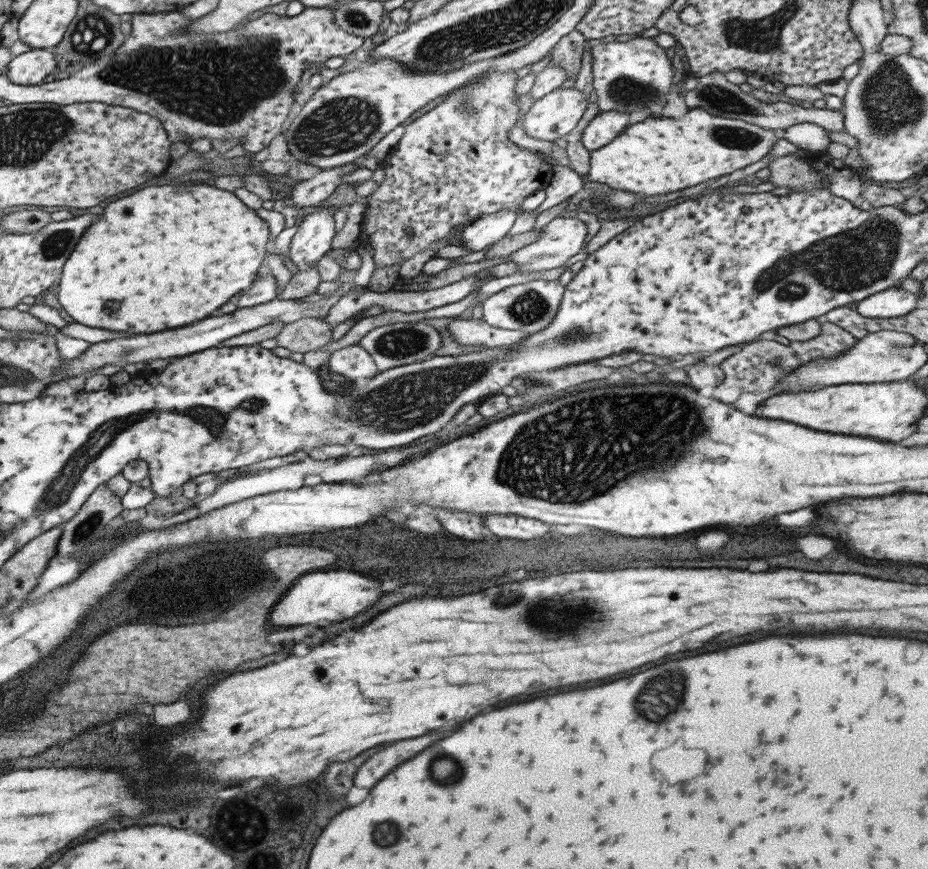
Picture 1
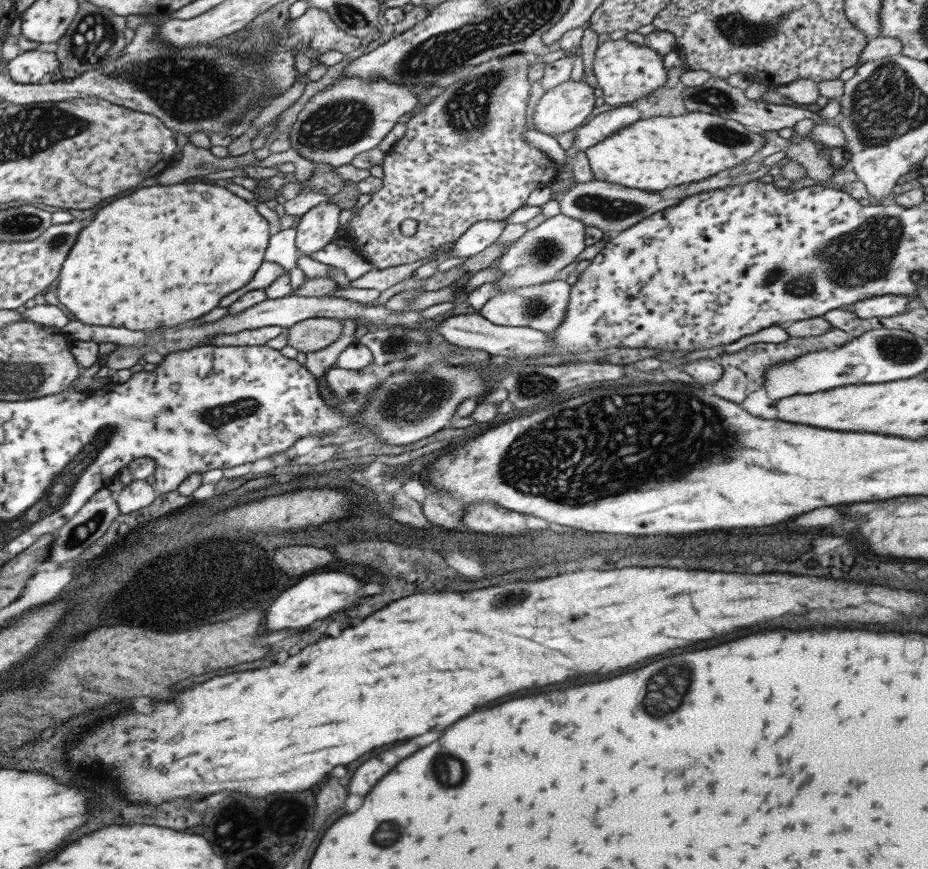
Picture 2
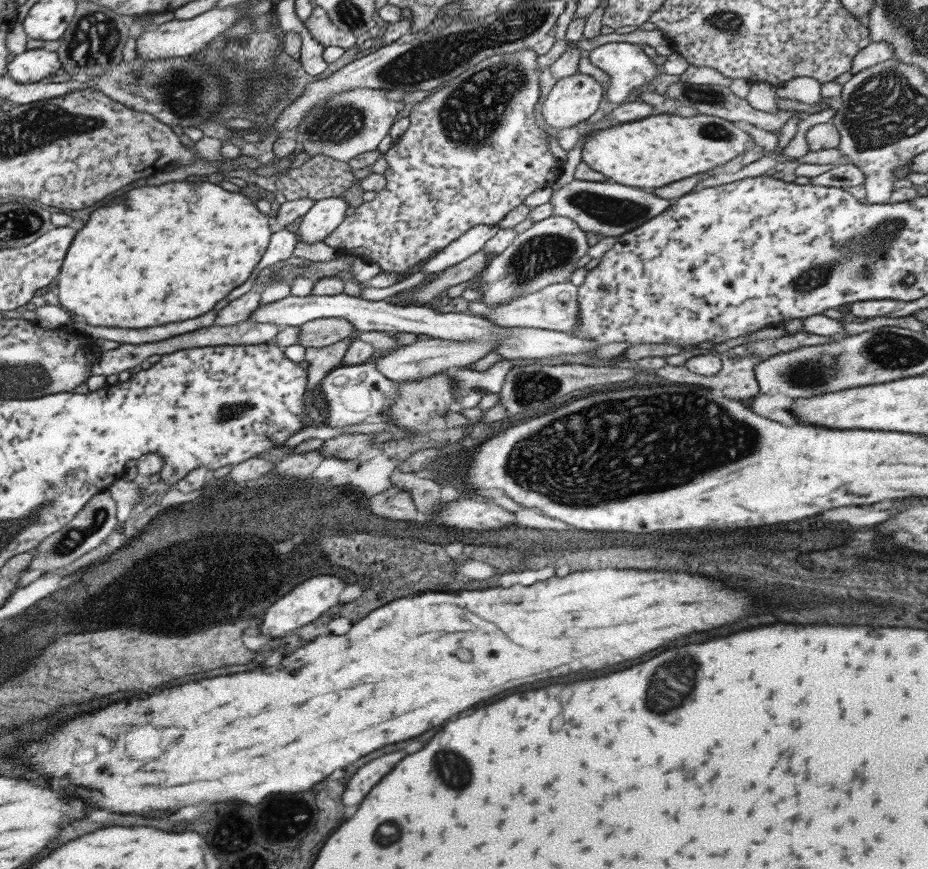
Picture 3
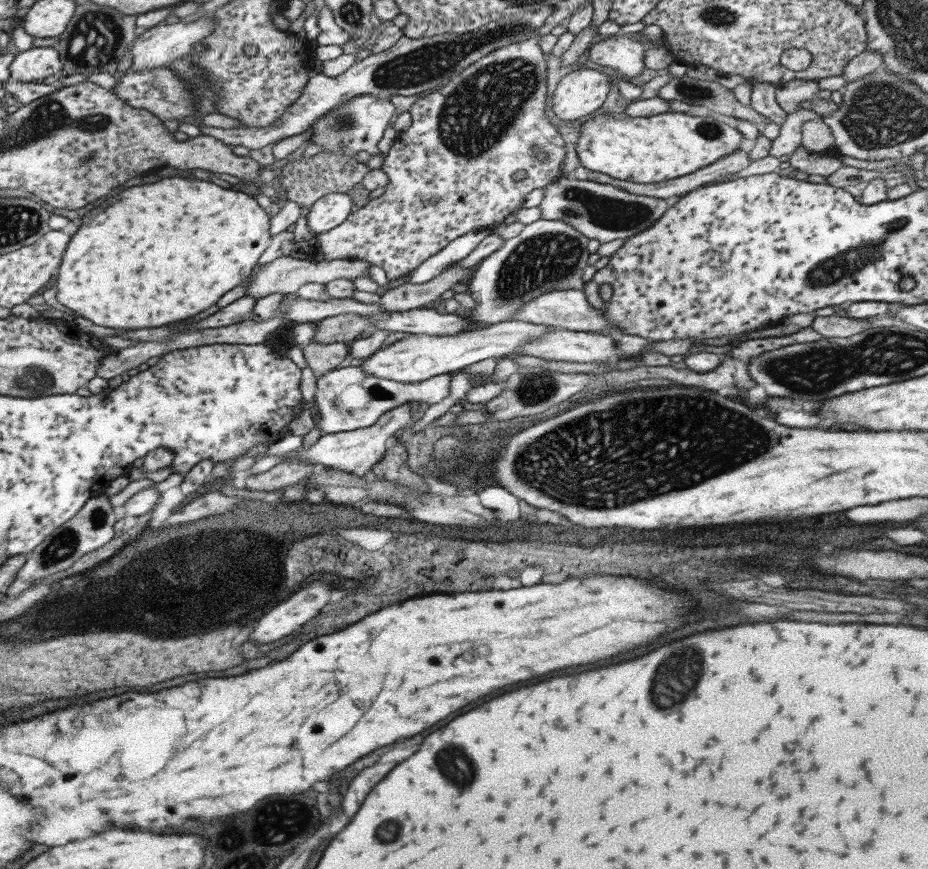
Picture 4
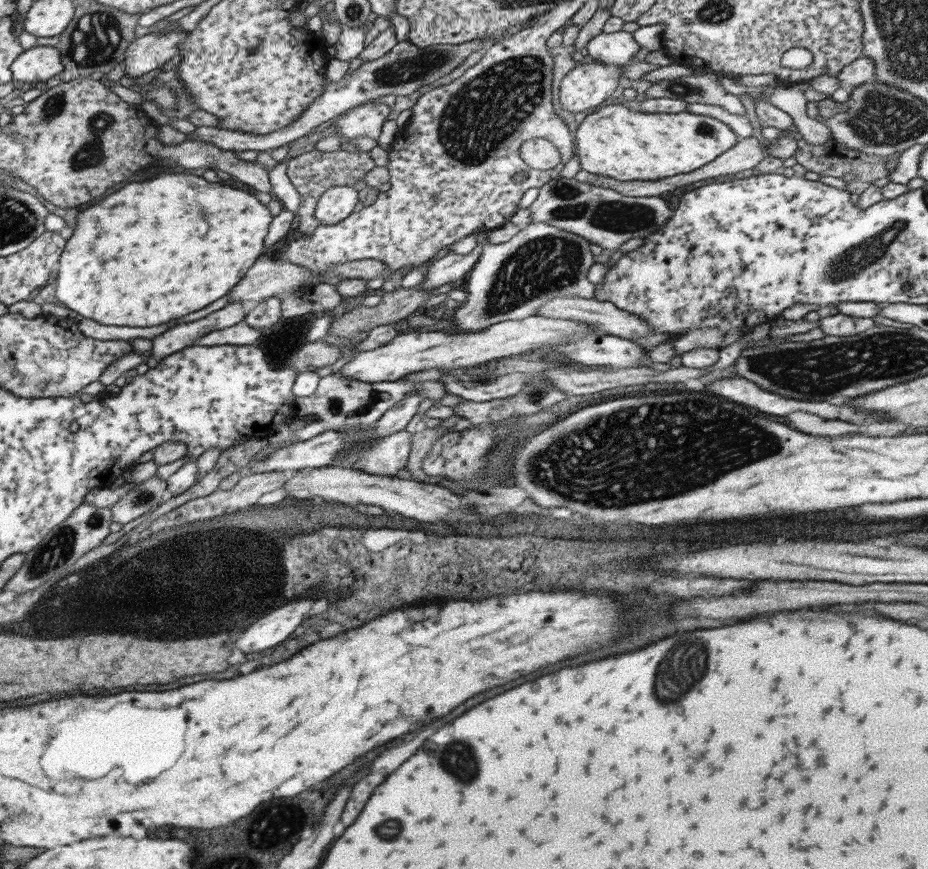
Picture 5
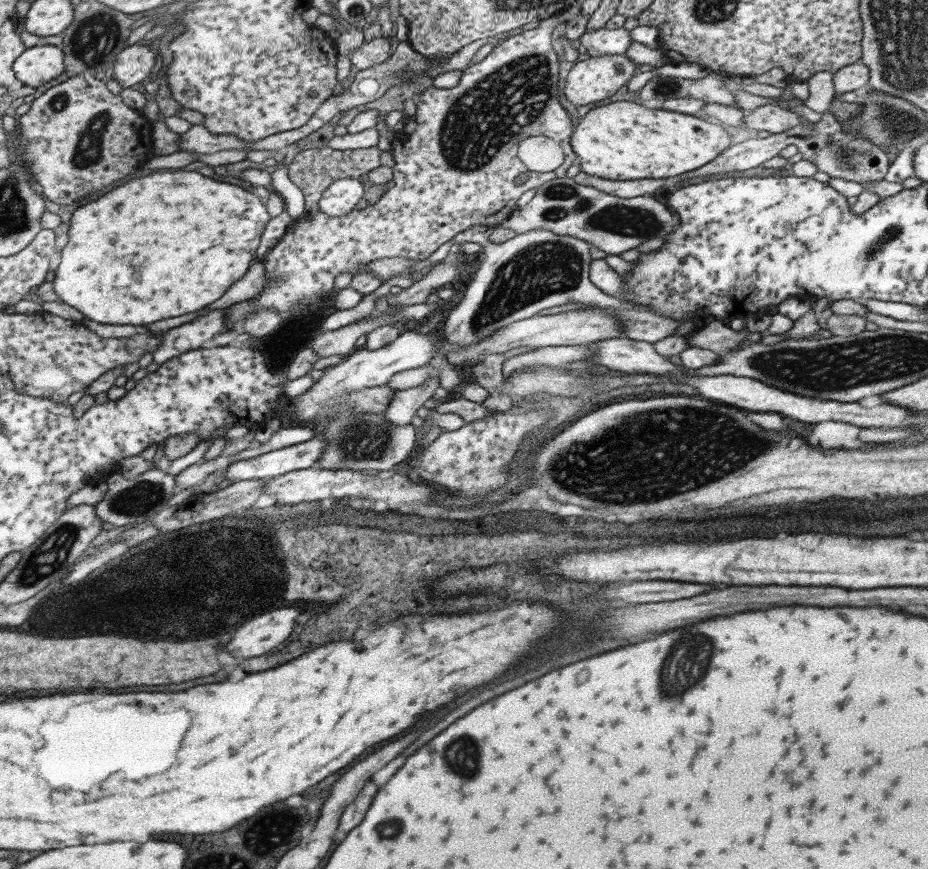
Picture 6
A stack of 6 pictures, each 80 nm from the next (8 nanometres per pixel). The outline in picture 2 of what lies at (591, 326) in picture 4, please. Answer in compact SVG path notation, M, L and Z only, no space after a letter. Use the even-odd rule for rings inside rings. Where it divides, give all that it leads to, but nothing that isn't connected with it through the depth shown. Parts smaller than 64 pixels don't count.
M552 280L531 287L516 288L513 291L495 292L476 313L490 324L507 327L527 327L550 334L561 324L569 300L570 285L566 281Z

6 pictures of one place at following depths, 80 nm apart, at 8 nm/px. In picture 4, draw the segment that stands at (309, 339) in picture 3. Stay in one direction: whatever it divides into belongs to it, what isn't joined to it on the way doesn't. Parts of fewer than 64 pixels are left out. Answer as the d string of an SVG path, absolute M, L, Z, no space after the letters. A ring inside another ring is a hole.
M339 314L316 321L312 340L321 344L350 343L367 328L365 318L353 314Z

